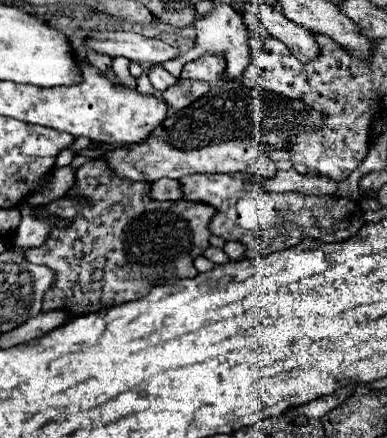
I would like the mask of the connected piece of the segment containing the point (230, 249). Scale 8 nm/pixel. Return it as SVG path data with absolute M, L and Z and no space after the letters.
M227 242L223 246L223 250L229 256L229 260L239 260L243 256L243 252L245 252L245 246L241 246L241 242Z

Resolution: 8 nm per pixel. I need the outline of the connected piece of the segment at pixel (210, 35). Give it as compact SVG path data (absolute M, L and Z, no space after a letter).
M217 2L215 10L209 16L203 16L195 22L195 32L197 32L197 46L194 46L184 56L169 60L163 63L163 67L170 72L174 77L179 78L183 66L204 56L208 52L225 52L227 58L227 68L223 72L223 80L241 80L243 72L247 70L247 66L251 64L251 48L249 48L249 30L243 22L243 16L237 14L229 4Z

